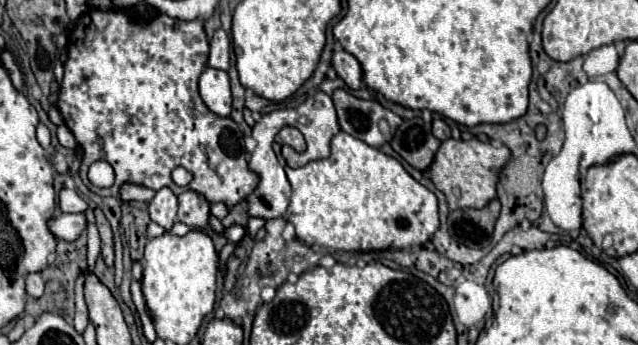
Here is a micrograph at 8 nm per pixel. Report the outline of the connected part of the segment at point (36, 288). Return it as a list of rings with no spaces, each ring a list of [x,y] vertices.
[[[31,273],[27,277],[27,295],[33,297],[33,299],[39,299],[43,295],[43,291],[45,291],[45,283],[43,283],[41,275],[39,273]]]

